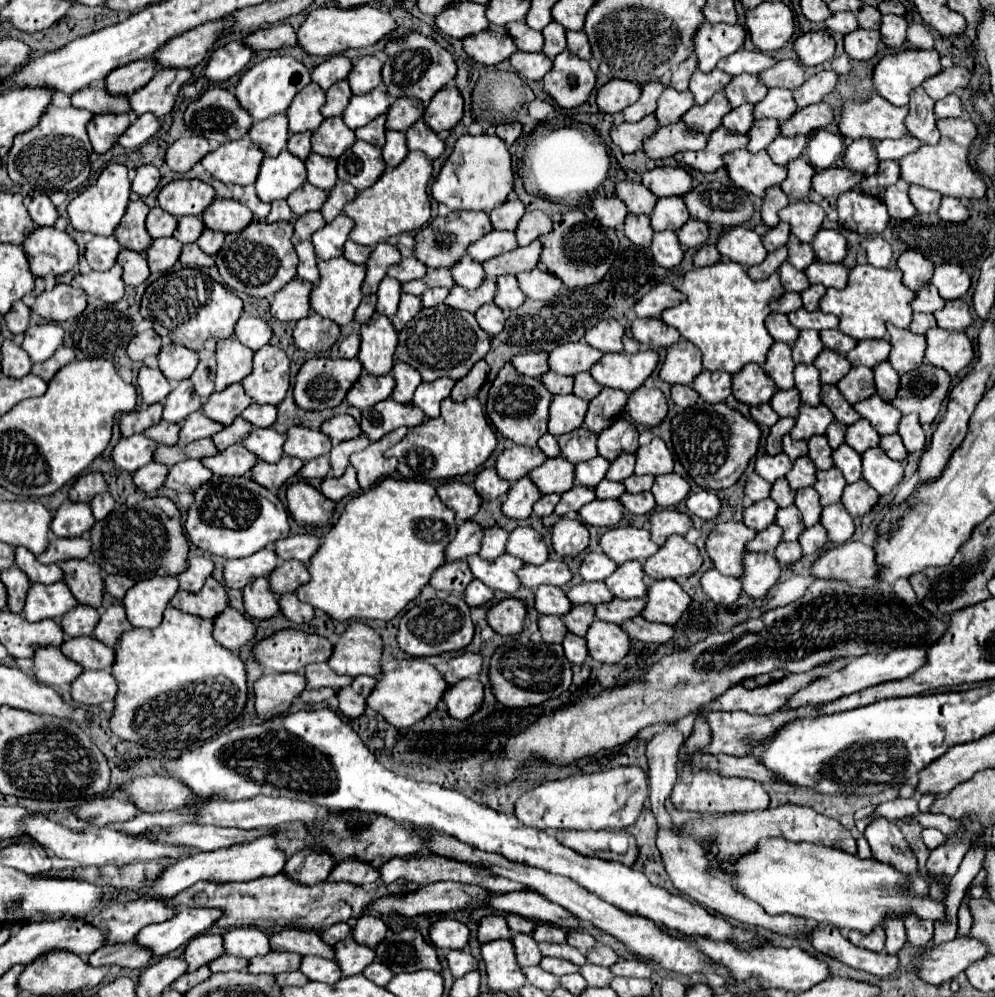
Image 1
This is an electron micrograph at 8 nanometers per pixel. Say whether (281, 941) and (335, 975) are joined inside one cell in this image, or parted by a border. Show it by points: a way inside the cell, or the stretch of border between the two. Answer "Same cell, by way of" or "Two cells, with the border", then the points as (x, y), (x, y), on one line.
Two cells, with the border (301, 957), (321, 956), (322, 958), (333, 959)

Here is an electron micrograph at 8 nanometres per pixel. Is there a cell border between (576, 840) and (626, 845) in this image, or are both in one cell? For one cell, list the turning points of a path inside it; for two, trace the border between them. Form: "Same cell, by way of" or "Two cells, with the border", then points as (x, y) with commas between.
Same cell, by way of (613, 836)

